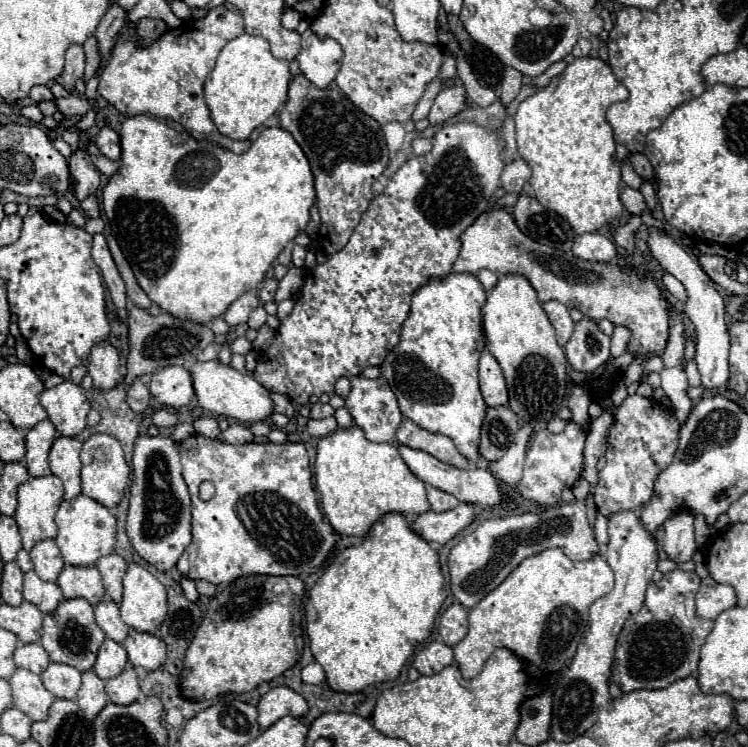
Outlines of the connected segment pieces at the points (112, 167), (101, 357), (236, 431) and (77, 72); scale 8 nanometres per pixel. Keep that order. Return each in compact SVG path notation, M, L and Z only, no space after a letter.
M87 144L87 152L89 152L89 156L93 158L93 164L95 164L95 166L105 174L105 176L113 176L113 174L117 172L119 162L105 158L105 156L97 150L97 146L95 146L95 144Z
M107 342L93 346L87 368L89 368L89 376L93 378L93 386L97 390L105 392L117 386L121 374L119 374L119 354L115 346Z
M233 422L227 430L223 430L219 434L219 438L223 442L229 442L229 444L245 444L245 442L251 442L255 436L253 432L249 430L249 424L243 424L243 422Z
M73 44L69 46L67 54L65 54L65 68L63 68L63 74L59 78L59 82L63 84L63 88L71 94L75 94L75 82L79 78L83 78L83 68L85 68L85 52L83 52L83 46L79 44Z

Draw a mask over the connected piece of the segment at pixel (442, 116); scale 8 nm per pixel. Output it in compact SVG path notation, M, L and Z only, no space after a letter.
M461 84L453 86L453 88L443 88L439 92L439 96L435 98L435 102L431 106L431 112L427 116L429 124L437 126L437 124L447 122L455 114L459 114L465 108L465 96L467 94L465 94L465 88Z

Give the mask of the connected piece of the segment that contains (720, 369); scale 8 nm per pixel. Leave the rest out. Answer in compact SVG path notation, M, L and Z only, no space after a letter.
M657 228L649 230L649 248L651 248L653 258L657 258L659 264L667 272L671 272L679 282L683 282L683 286L687 290L689 298L683 304L683 312L695 324L695 344L697 344L695 362L697 362L697 368L701 372L703 386L707 390L717 390L719 386L725 386L727 380L729 380L729 362L727 362L727 356L729 356L729 334L727 334L723 298L713 288L711 278L703 272L703 268L699 266L697 258L691 256L675 240L671 240L663 230L657 230Z

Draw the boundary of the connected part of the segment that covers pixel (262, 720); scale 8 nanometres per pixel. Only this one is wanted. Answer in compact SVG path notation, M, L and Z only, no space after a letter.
M275 686L261 696L257 710L259 710L259 726L261 730L265 730L283 716L301 718L307 712L307 702L295 690L287 686Z

